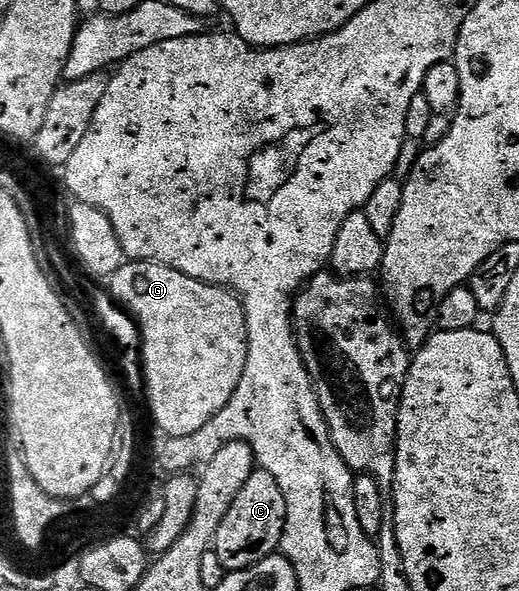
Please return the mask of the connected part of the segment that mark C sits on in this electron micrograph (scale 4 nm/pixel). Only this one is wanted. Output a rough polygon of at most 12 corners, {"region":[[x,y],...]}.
{"region":[[254,470],[217,529],[226,572],[278,553],[289,509]]}

